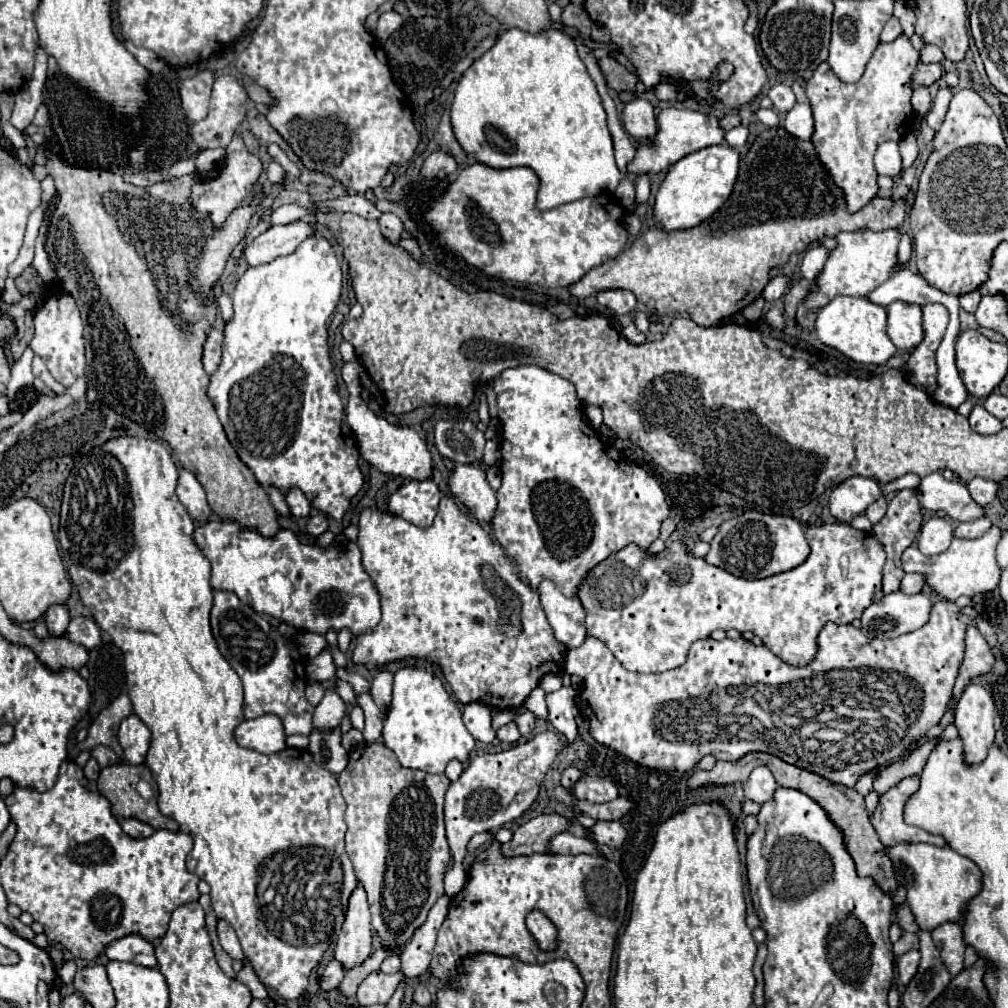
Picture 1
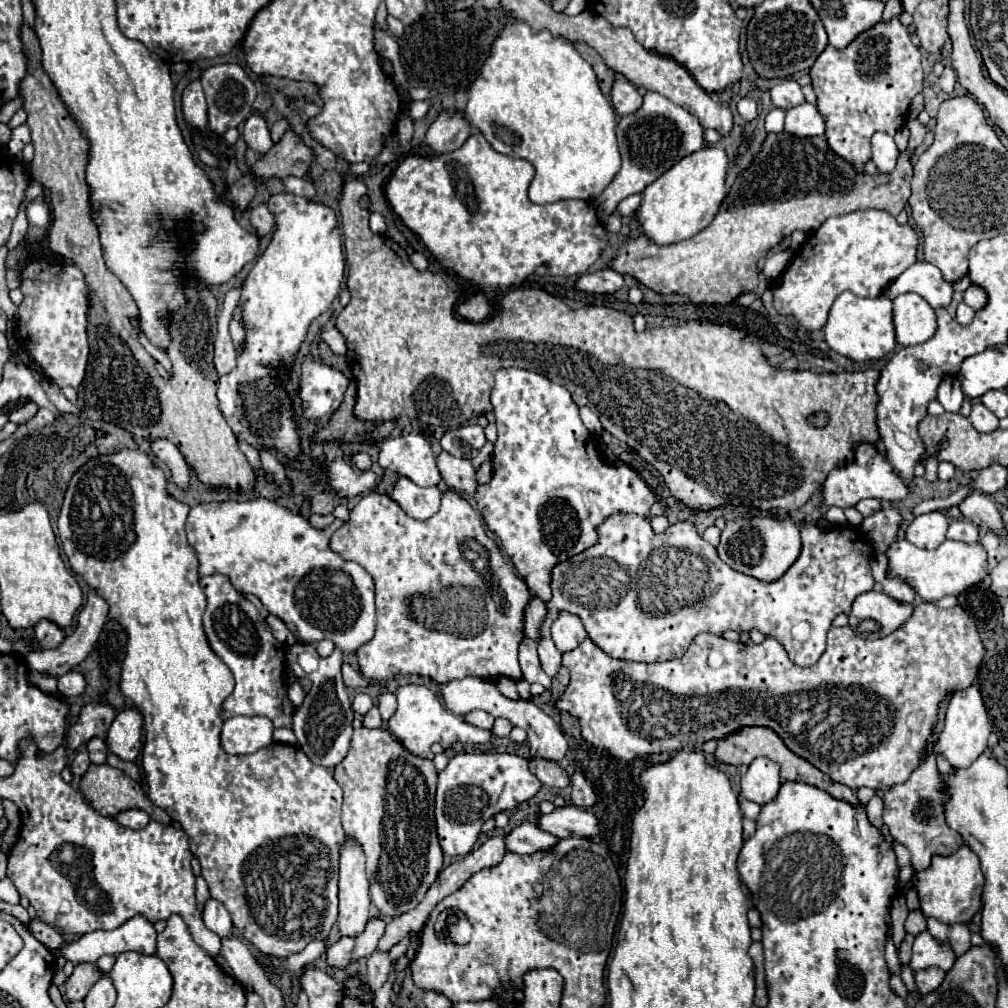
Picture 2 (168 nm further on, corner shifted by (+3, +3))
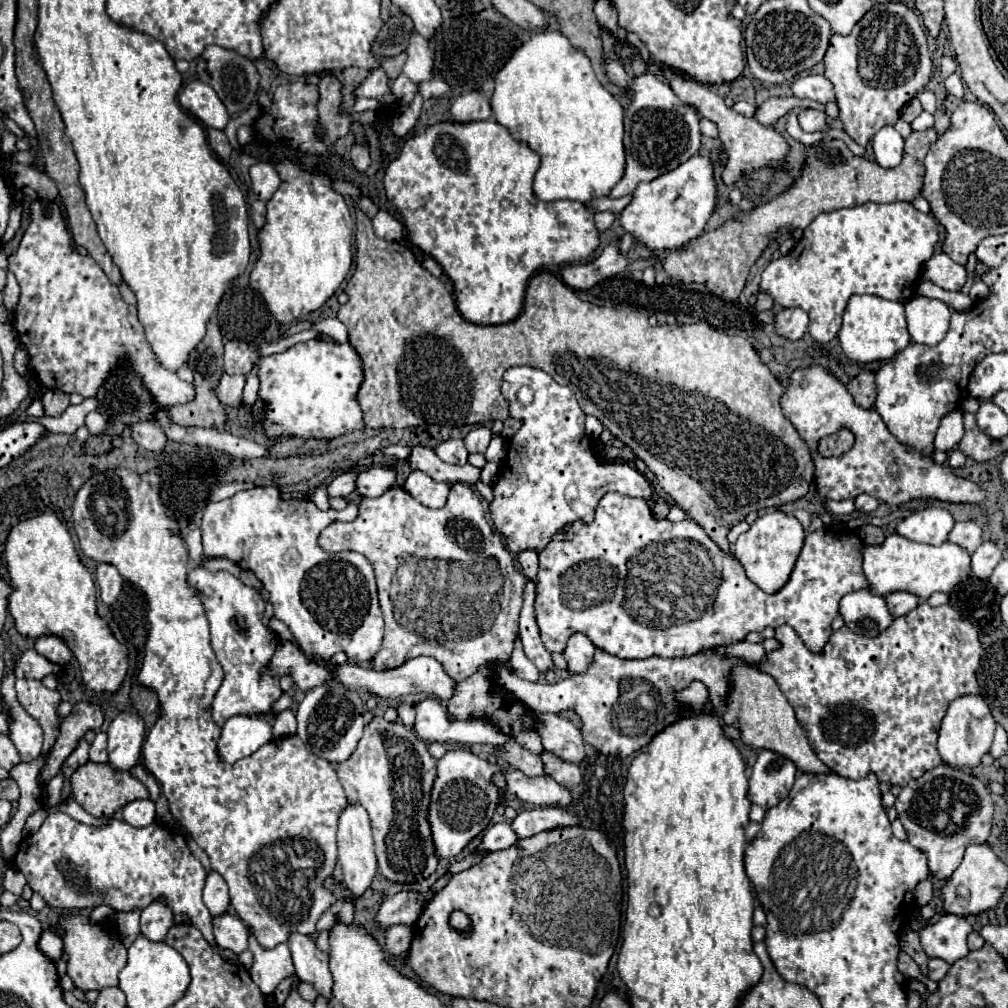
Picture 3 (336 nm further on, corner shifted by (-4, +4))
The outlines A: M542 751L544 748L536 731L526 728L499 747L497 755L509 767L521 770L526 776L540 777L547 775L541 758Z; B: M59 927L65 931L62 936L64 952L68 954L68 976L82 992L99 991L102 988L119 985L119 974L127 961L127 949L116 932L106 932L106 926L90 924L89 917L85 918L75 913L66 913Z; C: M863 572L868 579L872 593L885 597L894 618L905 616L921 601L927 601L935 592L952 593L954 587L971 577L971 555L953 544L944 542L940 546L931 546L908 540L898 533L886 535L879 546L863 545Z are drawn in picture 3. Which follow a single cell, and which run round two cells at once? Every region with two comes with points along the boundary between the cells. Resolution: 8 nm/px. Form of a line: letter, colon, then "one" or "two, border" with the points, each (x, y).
A: two, border (512, 739), (528, 750), (540, 754)
B: one
C: two, border (885, 597), (891, 591), (902, 589), (914, 593), (921, 600)

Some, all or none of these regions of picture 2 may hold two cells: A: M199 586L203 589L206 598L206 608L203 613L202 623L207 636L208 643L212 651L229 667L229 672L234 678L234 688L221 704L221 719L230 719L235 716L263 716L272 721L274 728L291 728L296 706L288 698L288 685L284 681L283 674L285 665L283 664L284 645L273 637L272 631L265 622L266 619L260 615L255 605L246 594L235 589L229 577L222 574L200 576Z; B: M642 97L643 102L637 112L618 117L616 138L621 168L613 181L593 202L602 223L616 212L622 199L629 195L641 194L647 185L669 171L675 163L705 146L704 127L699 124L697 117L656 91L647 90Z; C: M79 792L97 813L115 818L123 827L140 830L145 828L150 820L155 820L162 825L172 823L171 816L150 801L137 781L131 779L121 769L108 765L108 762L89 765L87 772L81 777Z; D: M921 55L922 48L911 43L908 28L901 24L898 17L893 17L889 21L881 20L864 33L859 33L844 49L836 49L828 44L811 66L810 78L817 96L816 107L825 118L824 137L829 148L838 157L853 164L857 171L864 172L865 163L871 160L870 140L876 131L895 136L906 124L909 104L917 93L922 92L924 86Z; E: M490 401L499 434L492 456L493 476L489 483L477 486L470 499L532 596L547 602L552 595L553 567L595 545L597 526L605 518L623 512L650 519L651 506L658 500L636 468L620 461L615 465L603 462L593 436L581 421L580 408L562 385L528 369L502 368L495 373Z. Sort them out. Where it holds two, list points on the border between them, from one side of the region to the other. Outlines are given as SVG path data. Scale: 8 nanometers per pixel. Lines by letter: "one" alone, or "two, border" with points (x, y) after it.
A: one
B: one
C: two, border (115, 817), (121, 810), (126, 808), (140, 808), (150, 819)
D: one
E: one

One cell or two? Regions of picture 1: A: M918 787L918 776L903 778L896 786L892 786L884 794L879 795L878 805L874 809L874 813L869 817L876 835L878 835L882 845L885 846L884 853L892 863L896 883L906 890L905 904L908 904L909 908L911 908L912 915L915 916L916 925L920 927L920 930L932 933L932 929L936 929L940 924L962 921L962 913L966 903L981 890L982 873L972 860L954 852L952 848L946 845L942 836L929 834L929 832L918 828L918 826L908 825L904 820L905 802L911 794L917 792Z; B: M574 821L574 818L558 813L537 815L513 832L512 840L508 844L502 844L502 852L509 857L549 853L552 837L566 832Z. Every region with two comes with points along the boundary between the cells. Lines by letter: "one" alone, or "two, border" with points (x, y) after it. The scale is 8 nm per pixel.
A: two, border (947, 845), (899, 841), (885, 847)
B: one

